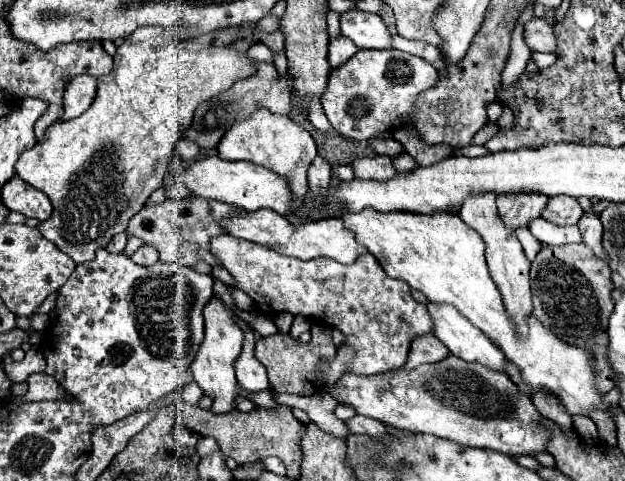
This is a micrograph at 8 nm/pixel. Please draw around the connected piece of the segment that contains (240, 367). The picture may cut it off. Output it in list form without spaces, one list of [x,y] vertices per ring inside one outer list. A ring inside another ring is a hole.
[[[228,308],[228,310],[245,334],[243,351],[241,351],[239,359],[235,361],[235,373],[237,373],[239,385],[243,389],[247,389],[247,391],[253,391],[253,393],[265,391],[265,389],[269,389],[269,381],[267,381],[265,367],[255,359],[255,353],[253,353],[253,349],[255,349],[255,333],[232,309]]]

